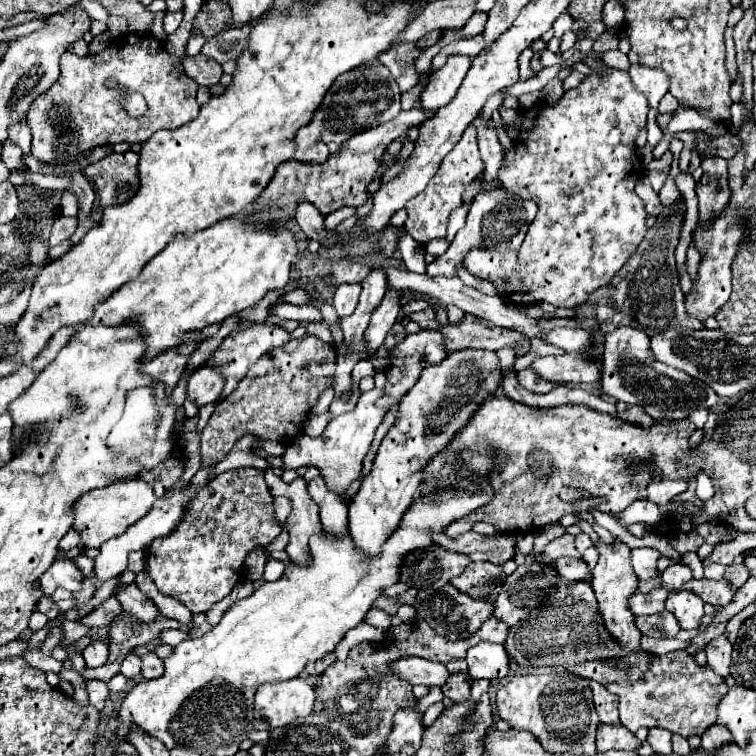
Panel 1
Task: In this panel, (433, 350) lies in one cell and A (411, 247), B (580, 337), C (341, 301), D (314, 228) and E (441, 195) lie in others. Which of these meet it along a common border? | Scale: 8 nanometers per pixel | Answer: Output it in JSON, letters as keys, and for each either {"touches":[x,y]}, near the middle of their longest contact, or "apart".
{"A":"apart","B":"apart","C":"apart","D":"apart","E":"apart"}

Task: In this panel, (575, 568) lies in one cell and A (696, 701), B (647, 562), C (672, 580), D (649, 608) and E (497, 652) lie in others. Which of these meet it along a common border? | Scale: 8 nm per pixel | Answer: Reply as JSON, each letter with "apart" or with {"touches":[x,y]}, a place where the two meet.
{"A":{"touches":[570,580]},"B":"apart","C":"apart","D":"apart","E":"apart"}

